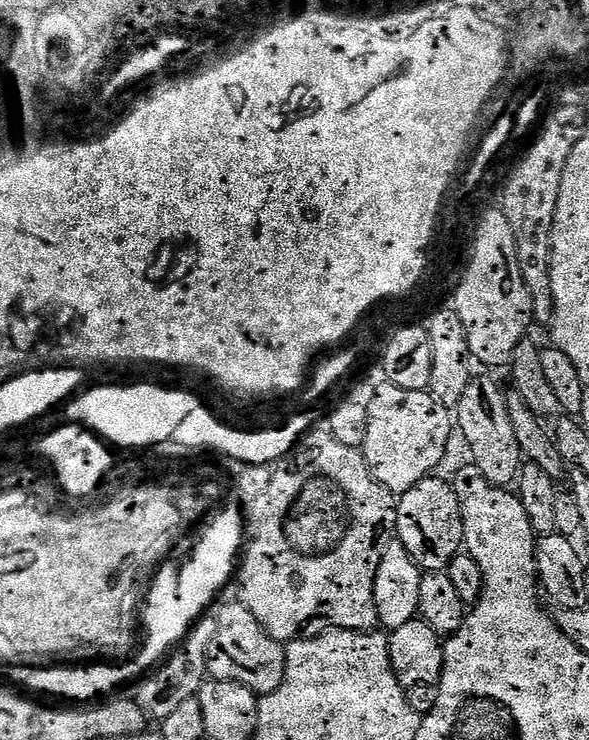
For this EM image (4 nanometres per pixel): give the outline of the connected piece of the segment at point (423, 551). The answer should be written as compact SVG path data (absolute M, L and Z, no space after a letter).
M433 474L415 484L399 497L396 506L395 535L424 572L445 571L464 544L464 519L455 487L438 477Z

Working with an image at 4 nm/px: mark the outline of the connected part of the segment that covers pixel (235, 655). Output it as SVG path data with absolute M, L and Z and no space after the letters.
M243 602L228 604L221 612L218 612L214 648L216 653L210 664L210 672L215 679L227 680L231 677L257 694L267 694L278 690L286 674L288 654L285 645L269 634L247 604Z

